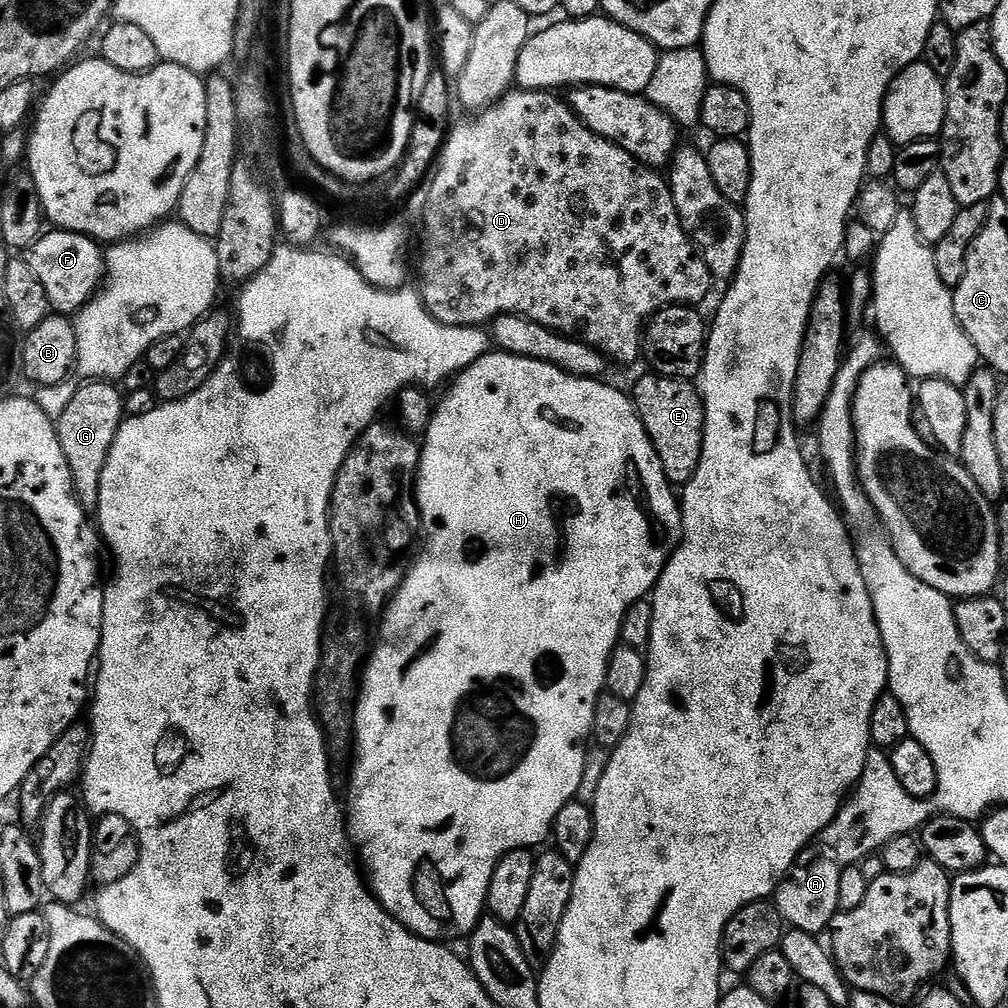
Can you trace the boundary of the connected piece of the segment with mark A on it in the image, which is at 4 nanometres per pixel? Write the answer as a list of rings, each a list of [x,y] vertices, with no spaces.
[[[819,854],[801,855],[796,864],[788,871],[784,881],[776,887],[774,907],[783,923],[789,929],[798,932],[820,934],[827,929],[840,911],[838,902],[838,882],[842,871],[841,865],[830,862]]]

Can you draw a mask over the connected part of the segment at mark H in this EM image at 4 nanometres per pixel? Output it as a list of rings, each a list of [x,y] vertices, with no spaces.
[[[492,350],[492,351],[489,351],[489,353],[488,353],[488,355],[487,355],[487,356],[483,356],[483,358],[481,358],[481,359],[480,359],[480,360],[479,360],[479,361],[478,361],[478,362],[474,362],[474,363],[473,363],[473,364],[471,364],[471,365],[470,365],[470,366],[469,366],[469,368],[466,368],[466,369],[464,369],[464,371],[463,371],[463,372],[461,372],[461,373],[459,373],[459,375],[457,375],[457,376],[456,376],[456,377],[455,377],[455,379],[453,379],[453,380],[452,380],[452,381],[451,381],[451,384],[450,384],[450,387],[452,387],[452,389],[450,389],[450,390],[449,390],[449,392],[448,392],[448,393],[446,393],[446,394],[445,394],[445,396],[444,396],[444,401],[442,401],[442,402],[441,402],[441,404],[440,404],[440,401],[439,401],[439,403],[437,403],[437,404],[436,404],[436,405],[435,405],[435,408],[434,408],[434,411],[433,411],[433,414],[432,414],[432,421],[431,421],[431,422],[430,422],[430,426],[429,426],[429,427],[428,427],[428,431],[427,431],[427,432],[425,432],[425,433],[423,433],[423,436],[422,436],[422,451],[421,451],[421,454],[420,454],[420,471],[419,471],[419,473],[418,473],[418,475],[417,475],[417,478],[416,478],[416,503],[417,503],[417,504],[419,504],[419,505],[420,505],[420,515],[421,515],[421,517],[424,517],[424,518],[426,518],[426,536],[427,536],[427,532],[428,532],[428,545],[426,545],[426,546],[425,546],[425,548],[424,548],[424,553],[422,553],[422,554],[421,554],[421,556],[420,556],[420,553],[419,553],[419,555],[417,555],[417,556],[416,556],[416,557],[415,557],[415,560],[414,560],[414,563],[413,563],[413,564],[412,564],[412,565],[411,565],[411,567],[409,567],[409,569],[408,569],[408,574],[407,574],[407,576],[405,576],[405,578],[404,578],[404,582],[403,582],[403,584],[401,584],[401,586],[400,586],[400,588],[399,588],[399,589],[398,589],[398,590],[397,590],[397,592],[396,592],[396,594],[395,594],[395,596],[393,596],[393,597],[392,597],[392,599],[391,599],[391,600],[389,600],[389,601],[388,601],[388,606],[387,606],[387,608],[385,608],[385,609],[384,609],[384,611],[383,611],[383,613],[382,613],[382,619],[384,619],[384,621],[382,621],[382,622],[381,622],[381,624],[380,624],[380,645],[378,645],[378,646],[377,646],[377,648],[376,648],[376,649],[374,649],[374,650],[373,650],[373,652],[372,652],[372,661],[370,661],[370,662],[369,662],[369,664],[368,664],[368,661],[367,661],[367,664],[366,664],[366,667],[365,667],[365,668],[364,668],[364,669],[363,669],[363,672],[362,672],[362,683],[361,683],[361,684],[360,684],[360,685],[359,685],[359,688],[358,688],[358,699],[357,699],[357,701],[356,701],[356,703],[355,703],[355,705],[354,705],[354,753],[355,753],[355,752],[356,752],[356,765],[354,765],[354,766],[353,766],[353,768],[352,768],[352,785],[350,785],[350,786],[349,786],[349,788],[348,788],[348,804],[347,804],[347,800],[346,800],[346,827],[347,827],[347,830],[348,830],[348,839],[349,839],[349,840],[351,840],[351,841],[352,841],[352,846],[353,846],[353,849],[354,849],[354,852],[355,852],[355,855],[356,855],[356,856],[357,856],[357,857],[358,857],[358,864],[359,864],[359,867],[360,867],[360,868],[361,868],[361,869],[362,869],[362,872],[363,872],[363,875],[364,875],[364,876],[365,876],[365,877],[366,877],[366,883],[367,883],[367,885],[368,885],[368,887],[369,887],[369,889],[370,889],[370,891],[371,891],[371,893],[372,893],[372,895],[373,895],[373,896],[375,896],[375,897],[376,897],[376,901],[377,901],[377,902],[378,902],[378,903],[380,903],[380,905],[382,905],[382,907],[383,907],[383,908],[384,908],[384,909],[386,909],[386,911],[388,911],[388,913],[389,913],[389,914],[391,914],[391,915],[392,915],[392,917],[393,917],[393,918],[394,918],[394,919],[396,919],[396,921],[398,921],[398,922],[399,922],[399,923],[400,923],[400,924],[401,924],[401,925],[402,925],[402,926],[403,926],[403,928],[408,928],[408,929],[409,929],[409,930],[410,930],[410,931],[412,931],[412,932],[413,932],[413,934],[414,934],[414,935],[415,935],[415,936],[421,936],[421,937],[422,937],[422,938],[423,938],[423,940],[430,940],[430,941],[433,941],[433,942],[449,942],[449,941],[448,941],[448,940],[456,940],[456,939],[458,939],[458,938],[459,938],[459,936],[461,936],[461,938],[467,938],[467,937],[469,937],[469,936],[471,936],[471,935],[472,935],[472,932],[473,932],[473,931],[474,931],[474,930],[475,930],[475,929],[476,929],[476,925],[477,925],[477,924],[479,924],[479,923],[480,923],[480,921],[481,921],[481,919],[482,919],[482,917],[483,917],[483,916],[484,916],[484,915],[485,915],[485,912],[486,912],[486,905],[487,905],[487,903],[488,903],[488,887],[489,887],[489,886],[490,886],[490,878],[494,878],[494,870],[495,870],[495,869],[496,869],[496,867],[497,867],[497,866],[498,866],[498,862],[499,862],[499,861],[500,861],[500,860],[501,860],[501,859],[502,859],[502,857],[504,857],[504,856],[505,856],[505,855],[506,855],[506,854],[510,854],[510,853],[511,853],[511,852],[519,852],[519,851],[521,851],[521,850],[536,850],[536,849],[539,849],[539,848],[540,848],[540,847],[541,847],[541,845],[540,845],[540,846],[539,846],[539,844],[540,844],[540,843],[542,843],[542,842],[543,842],[543,840],[545,840],[545,841],[547,841],[547,840],[548,840],[548,839],[549,839],[549,837],[551,837],[551,834],[552,834],[552,823],[553,823],[553,822],[554,822],[554,818],[558,818],[558,810],[562,810],[562,806],[566,806],[566,805],[567,805],[567,804],[570,804],[570,803],[573,803],[573,801],[575,801],[575,800],[576,800],[576,799],[577,799],[577,796],[578,796],[578,794],[579,794],[579,787],[580,787],[580,786],[581,786],[581,785],[582,785],[582,780],[583,780],[583,768],[584,768],[584,767],[585,767],[585,766],[586,766],[586,760],[587,760],[587,754],[588,754],[588,752],[589,752],[589,751],[590,751],[590,737],[591,737],[591,736],[592,736],[592,727],[593,727],[593,726],[594,726],[594,718],[595,718],[595,717],[596,717],[596,703],[598,703],[598,702],[599,702],[599,700],[600,700],[600,698],[601,698],[601,695],[602,695],[602,693],[603,693],[603,692],[604,692],[604,691],[605,691],[605,688],[606,688],[606,685],[607,685],[607,684],[608,684],[608,683],[609,683],[609,678],[608,678],[608,666],[609,666],[609,664],[611,664],[611,662],[612,662],[612,653],[613,653],[613,652],[615,652],[615,651],[616,651],[616,649],[617,649],[617,647],[618,647],[618,645],[619,645],[619,644],[620,644],[620,643],[621,643],[621,639],[620,639],[620,627],[621,627],[621,626],[622,626],[622,618],[623,618],[623,617],[624,617],[624,615],[625,615],[625,614],[626,614],[626,610],[630,610],[630,606],[634,606],[634,602],[638,602],[638,601],[639,601],[639,600],[642,600],[642,599],[645,599],[645,597],[647,597],[647,596],[648,596],[648,595],[649,595],[649,593],[651,593],[651,591],[652,591],[652,589],[653,589],[653,588],[655,588],[655,587],[656,587],[656,583],[657,583],[657,582],[658,582],[658,578],[659,578],[659,577],[660,577],[660,575],[661,575],[661,574],[662,574],[662,570],[663,570],[663,569],[664,569],[664,568],[665,568],[665,567],[666,567],[666,566],[667,566],[667,565],[668,565],[668,559],[670,559],[670,558],[671,558],[671,556],[672,556],[672,550],[673,550],[673,548],[675,548],[675,547],[676,547],[676,545],[677,545],[677,544],[679,544],[679,543],[680,543],[680,538],[681,538],[681,535],[682,535],[682,533],[683,533],[683,530],[684,530],[684,517],[683,517],[683,515],[682,515],[682,504],[681,504],[681,501],[680,501],[680,500],[679,500],[679,499],[678,499],[678,496],[677,496],[677,493],[676,493],[676,496],[675,496],[675,494],[674,494],[674,493],[672,493],[672,492],[675,492],[675,491],[674,491],[674,488],[673,488],[673,485],[671,485],[671,484],[669,484],[669,483],[668,483],[668,479],[667,479],[667,478],[666,478],[666,474],[665,474],[665,473],[664,473],[664,471],[663,471],[663,470],[662,470],[662,462],[661,462],[661,461],[660,461],[660,459],[659,459],[659,458],[658,458],[658,454],[657,454],[657,453],[656,453],[656,451],[655,451],[655,450],[654,450],[654,446],[653,446],[653,445],[652,445],[652,443],[651,443],[651,442],[650,442],[650,438],[649,438],[649,437],[648,437],[648,435],[647,435],[647,434],[646,434],[646,426],[642,426],[642,418],[641,418],[641,417],[640,417],[640,416],[639,416],[639,415],[638,415],[638,414],[637,414],[637,413],[636,413],[636,406],[635,406],[635,404],[633,404],[633,402],[632,402],[632,397],[631,397],[631,395],[629,395],[629,393],[628,393],[628,392],[627,392],[627,391],[624,391],[624,392],[619,392],[619,390],[618,390],[618,389],[616,389],[616,388],[611,388],[611,386],[610,386],[610,385],[608,385],[608,384],[604,384],[604,383],[605,383],[605,381],[604,381],[604,380],[603,380],[603,379],[599,379],[599,380],[587,380],[587,379],[586,379],[586,378],[578,378],[578,377],[577,377],[577,376],[571,376],[571,375],[570,375],[570,374],[566,374],[566,373],[565,373],[565,372],[563,372],[563,371],[562,371],[562,370],[558,370],[558,366],[554,366],[554,365],[553,365],[553,364],[547,364],[547,363],[546,363],[546,362],[538,362],[538,361],[537,361],[537,360],[535,360],[535,359],[534,359],[534,358],[518,358],[518,357],[517,357],[517,356],[511,356],[511,354],[509,354],[509,352],[501,352],[501,351],[499,351],[499,350]]]

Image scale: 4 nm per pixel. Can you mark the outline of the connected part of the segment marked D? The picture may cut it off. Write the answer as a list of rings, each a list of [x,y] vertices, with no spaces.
[[[509,91],[507,96],[503,96],[497,104],[491,108],[484,109],[469,124],[460,124],[451,129],[450,135],[445,143],[444,151],[441,152],[438,161],[438,167],[435,169],[434,175],[431,177],[430,185],[432,189],[428,192],[428,201],[424,204],[424,253],[420,256],[420,284],[418,283],[418,291],[420,297],[424,300],[424,305],[428,313],[432,315],[440,324],[446,326],[458,326],[459,328],[478,328],[481,326],[491,325],[493,320],[497,320],[499,316],[521,316],[530,322],[538,322],[538,326],[548,328],[551,332],[558,332],[561,336],[571,336],[574,340],[580,340],[586,346],[590,346],[594,350],[598,350],[613,365],[616,364],[632,364],[642,356],[642,341],[644,339],[644,329],[649,320],[656,313],[664,308],[673,306],[700,306],[700,303],[708,296],[708,291],[714,287],[714,281],[710,270],[704,264],[704,259],[699,251],[692,244],[691,238],[686,234],[686,230],[680,221],[678,210],[674,206],[674,198],[672,190],[668,186],[667,179],[657,169],[648,167],[647,164],[640,164],[630,154],[626,154],[626,150],[622,150],[616,144],[612,144],[606,138],[602,138],[598,134],[594,134],[588,127],[573,114],[572,109],[568,107],[563,99],[560,100],[559,95],[553,94],[551,91]]]

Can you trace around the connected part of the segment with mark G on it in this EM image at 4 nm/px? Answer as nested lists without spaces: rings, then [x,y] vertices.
[[[112,382],[81,383],[77,394],[70,400],[70,406],[54,421],[62,454],[66,454],[66,462],[70,466],[76,497],[86,510],[100,507],[102,470],[106,470],[110,450],[126,420],[124,397],[125,393]]]

